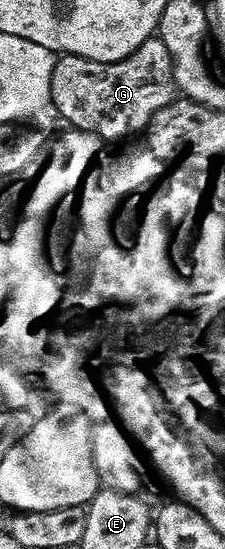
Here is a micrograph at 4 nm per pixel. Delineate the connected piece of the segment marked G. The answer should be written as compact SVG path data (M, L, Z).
M159 37L143 41L126 59L114 63L62 54L53 64L51 97L56 114L61 114L70 128L93 131L106 141L144 132L151 117L177 94L173 58Z

